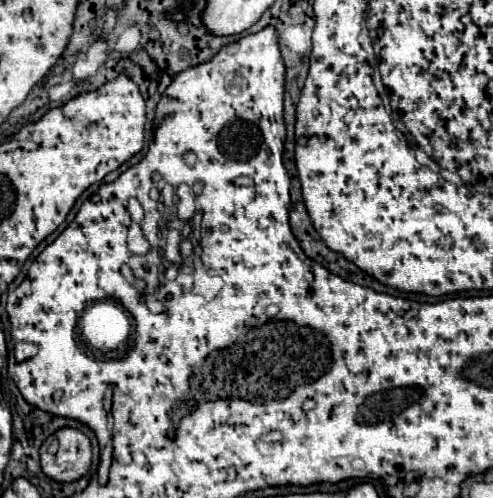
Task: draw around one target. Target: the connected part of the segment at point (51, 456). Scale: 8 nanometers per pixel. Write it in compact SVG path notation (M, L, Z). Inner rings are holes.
M60 428L44 442L40 452L44 474L56 482L72 482L82 478L90 468L90 460L90 440L76 428Z

